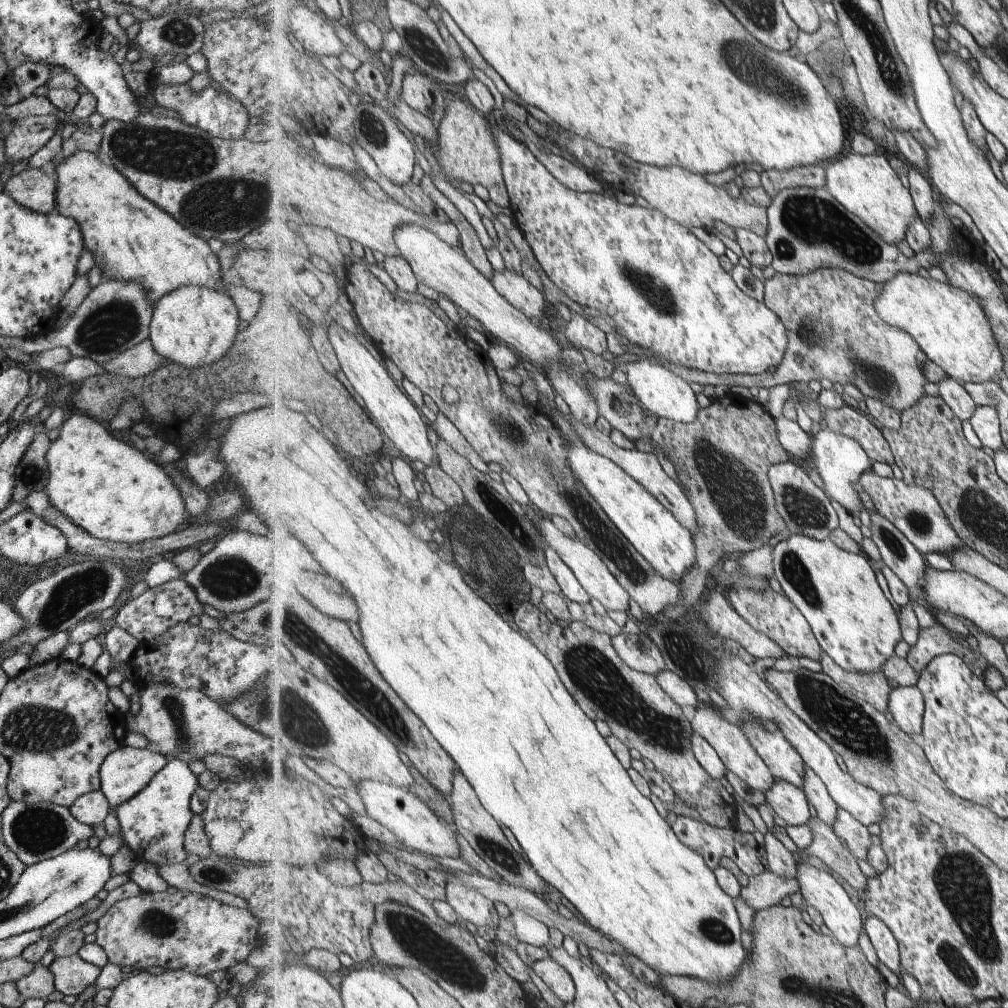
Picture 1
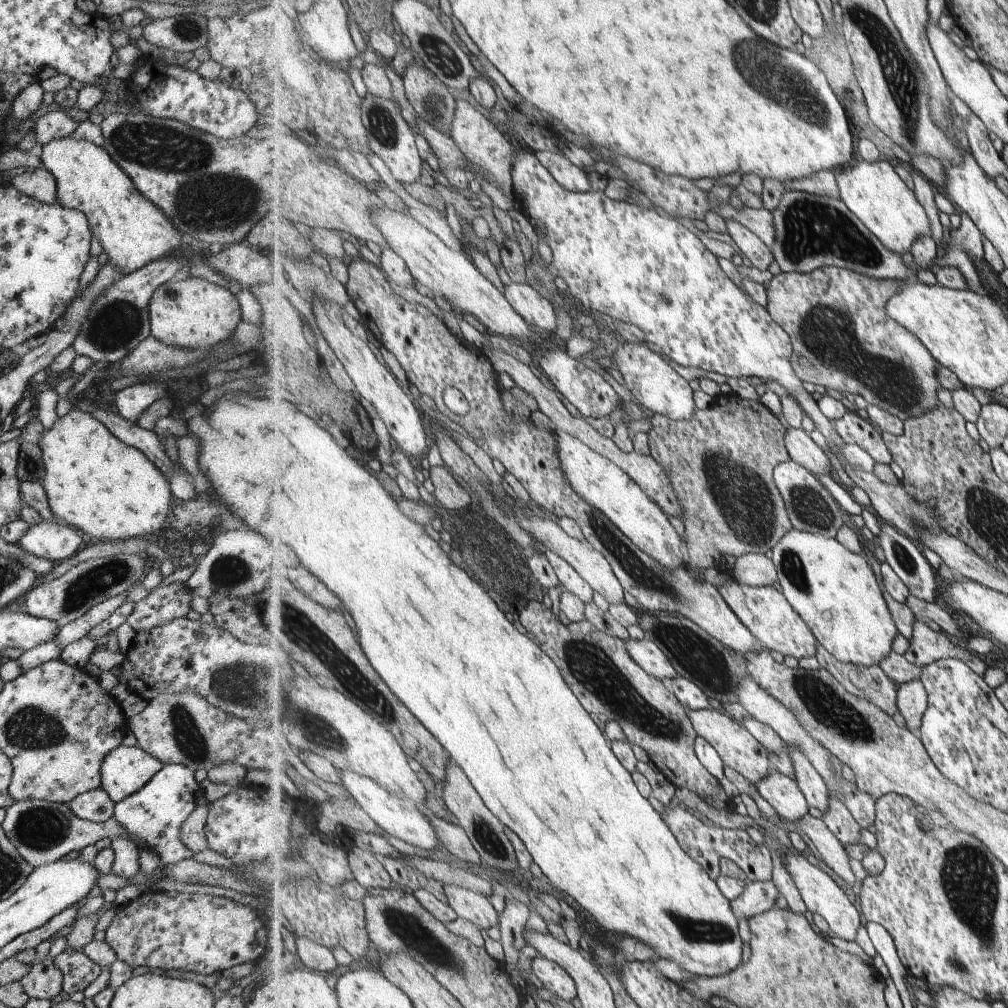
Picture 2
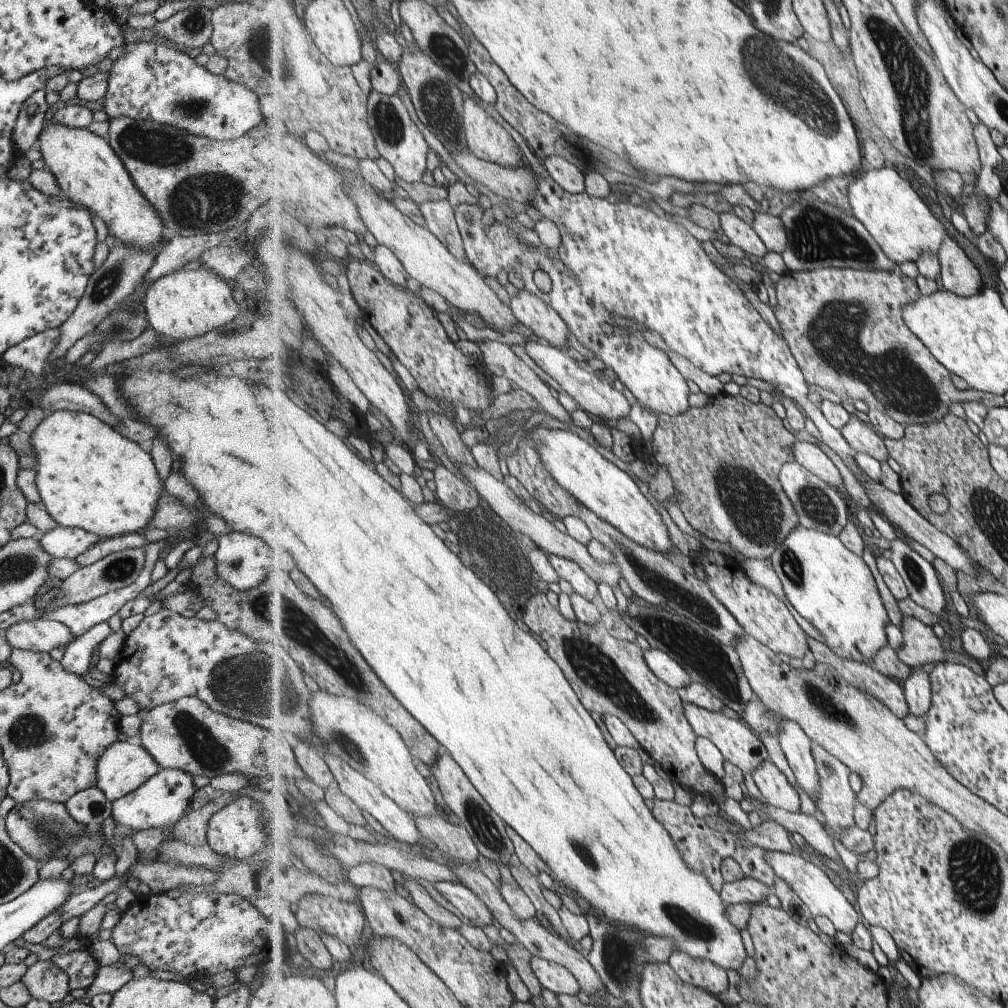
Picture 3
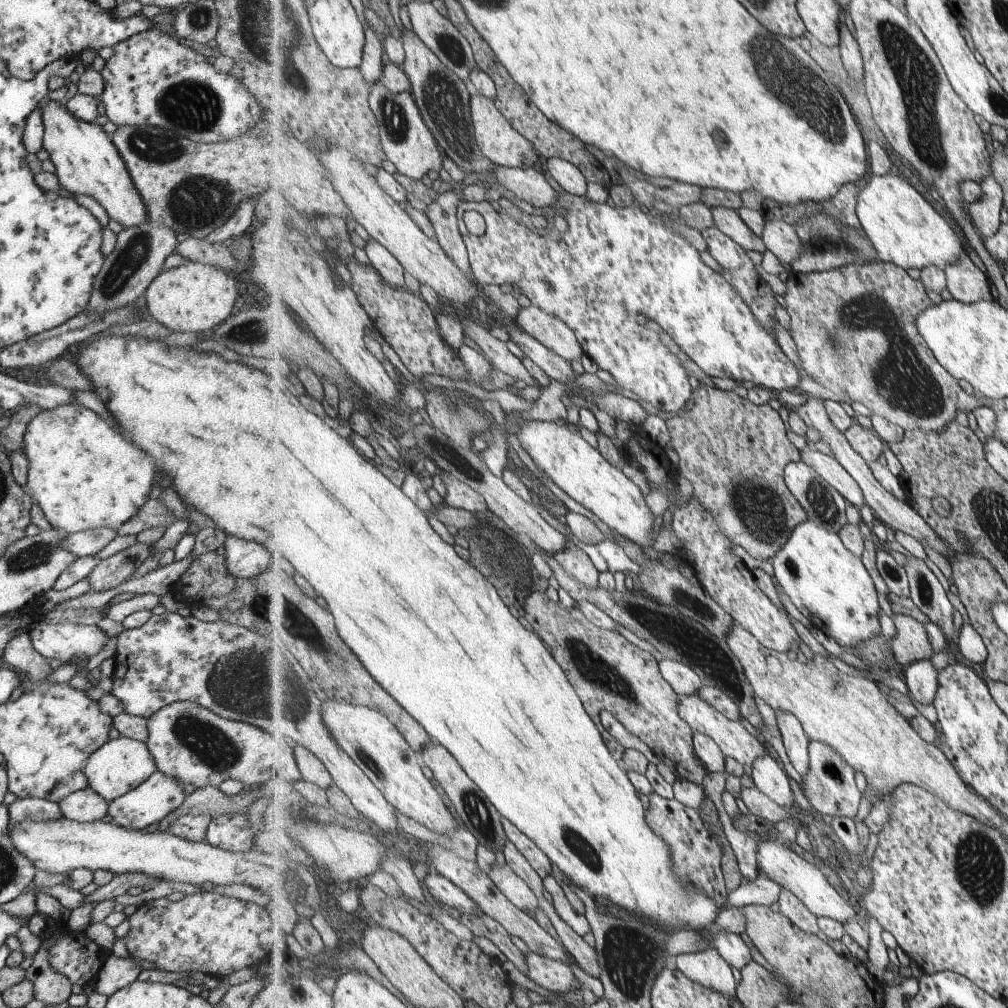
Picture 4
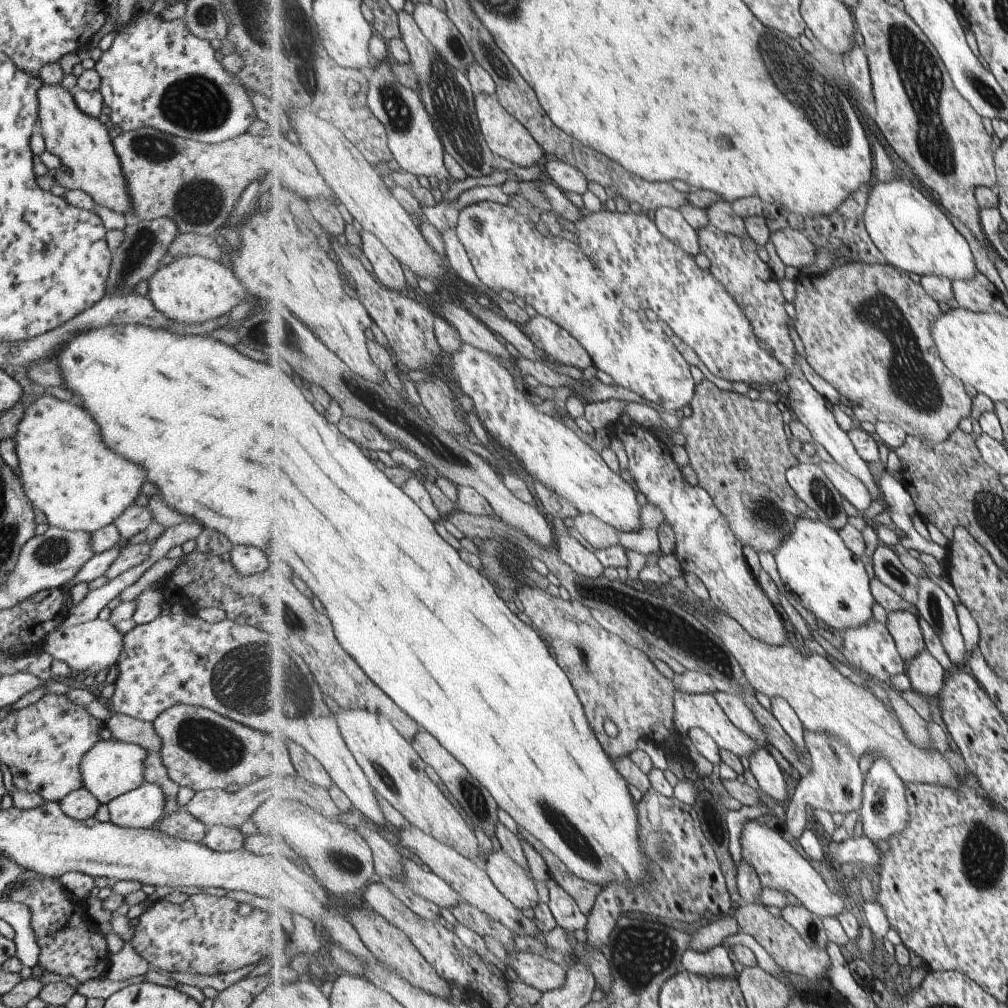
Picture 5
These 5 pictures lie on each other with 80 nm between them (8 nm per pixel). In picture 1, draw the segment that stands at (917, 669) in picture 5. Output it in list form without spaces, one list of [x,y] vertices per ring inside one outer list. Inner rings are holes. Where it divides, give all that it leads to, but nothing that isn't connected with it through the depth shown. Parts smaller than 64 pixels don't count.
[[[919,685],[898,686],[893,689],[889,704],[890,712],[897,724],[907,734],[919,740],[926,711],[926,700]]]

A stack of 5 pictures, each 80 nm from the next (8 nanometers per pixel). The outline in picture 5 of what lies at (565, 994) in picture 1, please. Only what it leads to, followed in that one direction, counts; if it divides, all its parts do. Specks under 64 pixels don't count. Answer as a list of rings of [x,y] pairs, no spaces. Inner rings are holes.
[[[515,949],[507,954],[506,964],[519,980],[537,988],[542,993],[562,987],[567,980],[568,971],[563,970],[559,964],[533,952]]]

